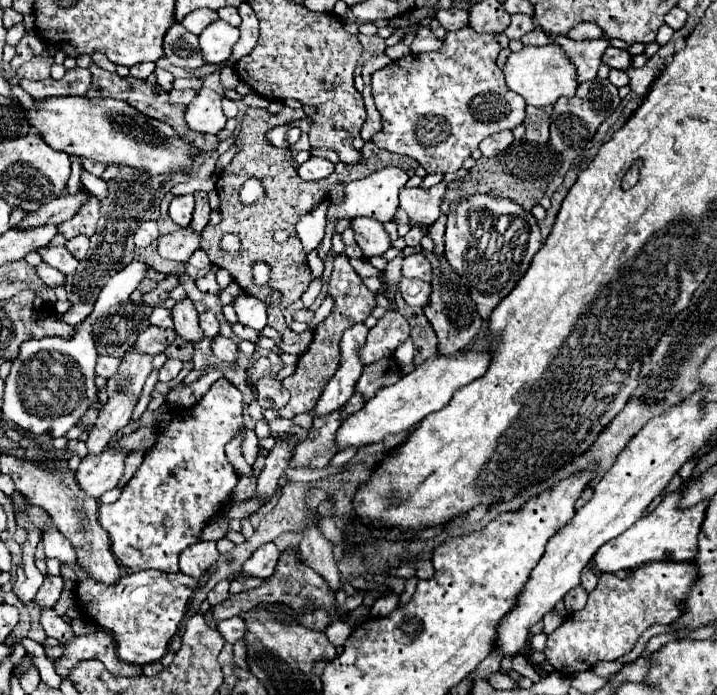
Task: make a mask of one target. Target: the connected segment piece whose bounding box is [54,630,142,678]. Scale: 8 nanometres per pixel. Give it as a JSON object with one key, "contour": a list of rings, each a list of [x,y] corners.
{"contour":[[[96,630],[86,636],[78,636],[66,644],[66,654],[56,660],[56,672],[64,678],[68,678],[70,670],[80,662],[80,660],[90,660],[98,658],[114,676],[142,676],[142,666],[128,664],[118,658],[116,654],[116,644],[114,636],[106,630]]]}

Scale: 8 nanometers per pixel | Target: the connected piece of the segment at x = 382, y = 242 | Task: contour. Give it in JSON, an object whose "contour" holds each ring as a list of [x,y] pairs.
{"contour":[[[366,216],[354,218],[352,220],[352,230],[354,230],[358,246],[362,248],[364,258],[382,256],[392,246],[392,240],[386,234],[382,222],[378,222],[374,218],[366,218]]]}

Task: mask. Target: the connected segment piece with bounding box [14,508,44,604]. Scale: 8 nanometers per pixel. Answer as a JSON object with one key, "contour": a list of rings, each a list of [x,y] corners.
{"contour":[[[14,508],[14,516],[16,516],[16,524],[20,526],[26,526],[30,528],[30,534],[28,540],[24,546],[22,546],[22,560],[18,564],[18,570],[16,570],[16,584],[14,584],[14,594],[24,602],[32,602],[38,588],[42,586],[42,580],[44,580],[44,574],[34,566],[34,550],[36,550],[37,544],[42,540],[39,530],[34,528],[34,524],[28,522],[26,514],[16,510]]]}

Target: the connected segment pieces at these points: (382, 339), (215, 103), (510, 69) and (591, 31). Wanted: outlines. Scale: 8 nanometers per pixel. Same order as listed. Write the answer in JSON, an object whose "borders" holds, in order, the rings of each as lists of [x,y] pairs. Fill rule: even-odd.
{"borders":[[[[386,312],[384,318],[368,332],[368,340],[360,350],[364,364],[374,364],[382,356],[392,356],[394,350],[410,338],[410,326],[406,318],[398,312]]],[[[200,88],[186,110],[186,122],[196,132],[218,134],[226,126],[226,116],[220,106],[220,96],[210,88]]],[[[550,42],[548,46],[524,46],[520,52],[510,54],[504,66],[504,74],[506,74],[506,84],[516,94],[520,94],[526,100],[526,104],[532,106],[554,104],[560,96],[570,98],[576,94],[578,88],[578,74],[572,60],[554,42]]],[[[582,22],[568,32],[568,38],[572,38],[572,40],[594,40],[594,38],[602,38],[602,36],[604,36],[604,32],[594,22]]]]}

